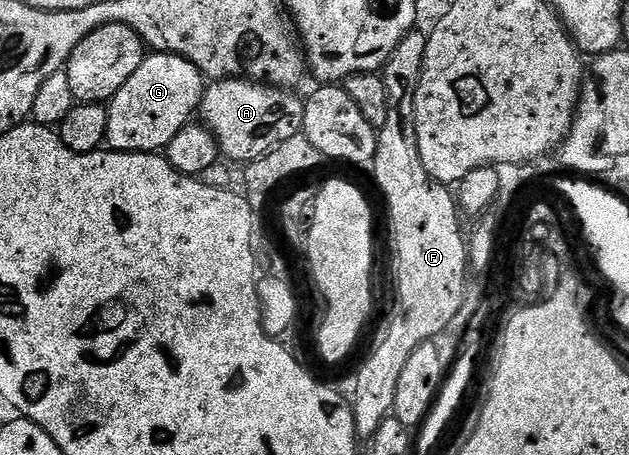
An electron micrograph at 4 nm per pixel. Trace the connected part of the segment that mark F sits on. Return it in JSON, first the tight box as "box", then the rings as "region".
{"box":[353,30,468,412],"region":[[[425,30],[408,32],[400,45],[396,45],[392,57],[380,72],[384,89],[387,90],[387,121],[383,128],[377,130],[378,148],[372,170],[374,179],[386,198],[386,211],[390,214],[390,247],[394,250],[394,304],[391,305],[386,320],[378,327],[378,344],[371,349],[370,356],[363,361],[362,368],[358,371],[358,388],[354,391],[353,402],[359,408],[378,403],[379,409],[386,412],[391,410],[394,390],[399,384],[404,365],[420,344],[437,340],[438,334],[448,332],[449,322],[460,312],[461,302],[464,301],[468,288],[467,236],[464,234],[464,227],[462,231],[458,224],[460,208],[451,188],[447,184],[437,183],[428,169],[424,169],[424,161],[420,161],[420,149],[416,141],[414,94],[420,85],[427,38]]]}

